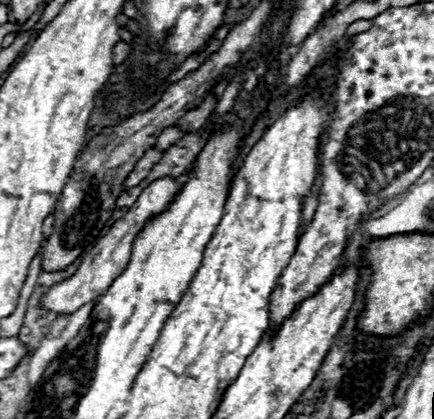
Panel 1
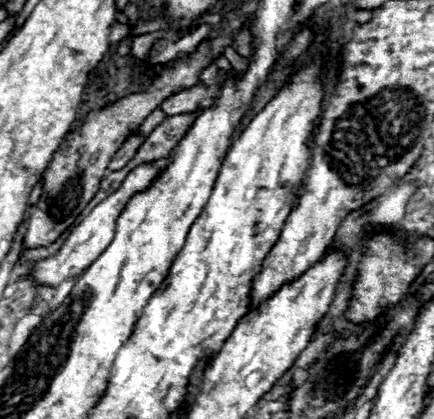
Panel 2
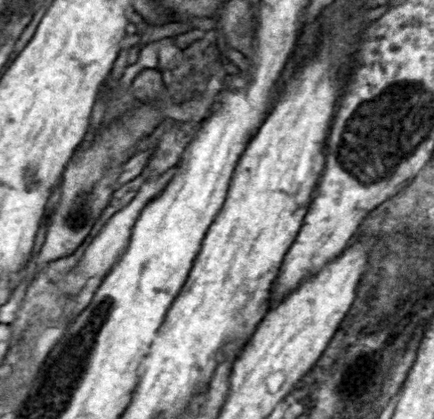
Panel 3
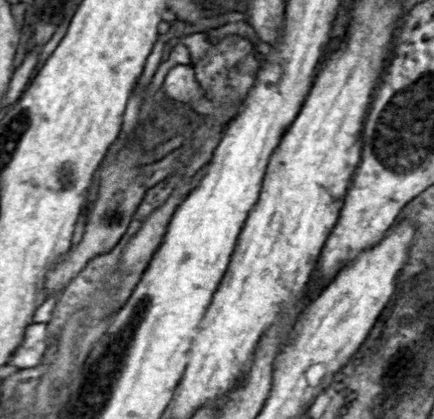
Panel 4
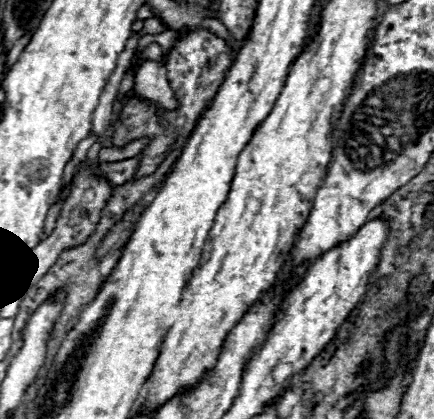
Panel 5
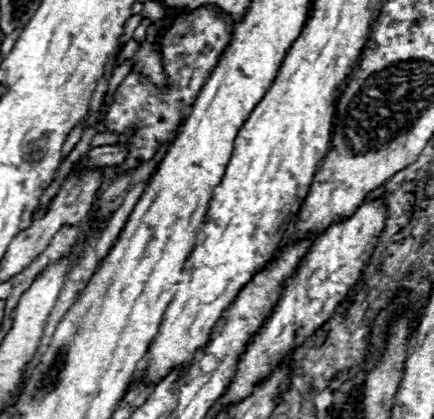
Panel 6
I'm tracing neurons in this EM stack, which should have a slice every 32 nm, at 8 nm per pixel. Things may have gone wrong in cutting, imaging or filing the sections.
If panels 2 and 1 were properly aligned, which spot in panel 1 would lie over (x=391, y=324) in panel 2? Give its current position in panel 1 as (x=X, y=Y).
(x=411, y=330)

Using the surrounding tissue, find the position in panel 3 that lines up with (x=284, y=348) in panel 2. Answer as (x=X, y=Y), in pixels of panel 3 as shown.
(x=305, y=349)

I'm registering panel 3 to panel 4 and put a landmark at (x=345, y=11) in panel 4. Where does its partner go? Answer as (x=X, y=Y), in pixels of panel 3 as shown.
(x=314, y=18)

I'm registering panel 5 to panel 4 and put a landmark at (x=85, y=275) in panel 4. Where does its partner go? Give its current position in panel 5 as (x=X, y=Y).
(x=54, y=271)

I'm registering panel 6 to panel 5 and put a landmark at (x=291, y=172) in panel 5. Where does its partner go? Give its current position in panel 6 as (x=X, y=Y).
(x=288, y=157)

